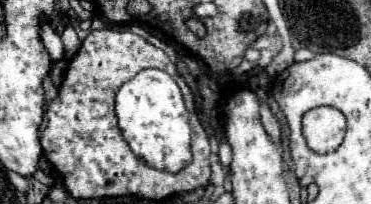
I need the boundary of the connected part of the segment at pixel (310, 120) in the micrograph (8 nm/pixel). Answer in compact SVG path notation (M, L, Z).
M318 106L303 115L303 127L307 127L307 144L318 154L334 152L346 132L346 118L332 106Z

